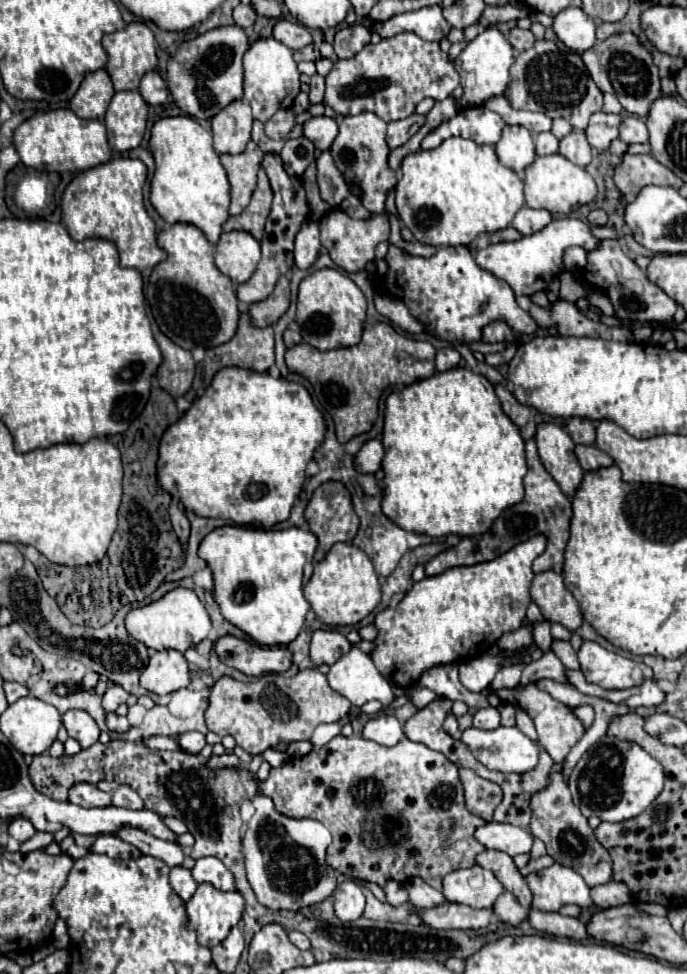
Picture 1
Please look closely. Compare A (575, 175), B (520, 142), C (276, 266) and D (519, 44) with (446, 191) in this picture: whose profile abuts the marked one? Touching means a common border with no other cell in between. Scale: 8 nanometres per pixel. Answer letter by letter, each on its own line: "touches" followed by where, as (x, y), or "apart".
A: touches (522, 188)
B: touches (503, 164)
C: apart
D: apart

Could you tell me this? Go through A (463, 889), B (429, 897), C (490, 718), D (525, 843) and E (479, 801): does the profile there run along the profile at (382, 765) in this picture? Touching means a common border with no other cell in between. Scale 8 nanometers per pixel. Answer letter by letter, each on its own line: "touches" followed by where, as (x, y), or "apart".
A: touches (454, 871)
B: touches (425, 882)
C: apart
D: touches (477, 839)
E: touches (464, 798)

